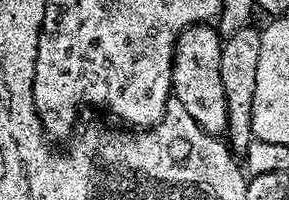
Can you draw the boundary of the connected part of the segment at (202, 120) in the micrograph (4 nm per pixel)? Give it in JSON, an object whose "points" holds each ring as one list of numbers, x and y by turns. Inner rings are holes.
{"points":[[211,23,195,24,186,29,176,44,174,76,178,83,174,88,174,98,186,106,190,118,206,130,206,134,220,138,228,131,228,107,226,106,226,86,222,86,220,63,224,40],[196,80,208,80,208,84,196,84]]}

